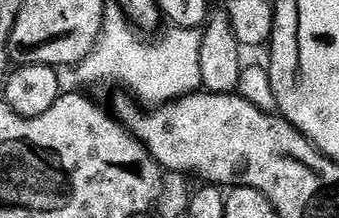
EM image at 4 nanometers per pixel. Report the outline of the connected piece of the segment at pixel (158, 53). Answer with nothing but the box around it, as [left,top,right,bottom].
[81,20,202,107]

